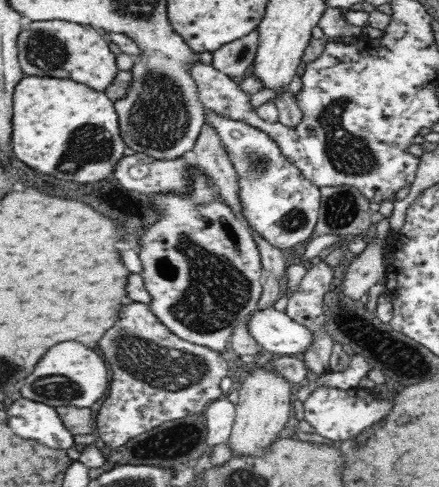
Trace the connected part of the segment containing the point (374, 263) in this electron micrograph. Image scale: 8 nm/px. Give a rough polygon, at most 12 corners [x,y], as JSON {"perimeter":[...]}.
{"perimeter":[[390,217],[348,266],[345,292],[361,298],[385,281],[382,248]]}

